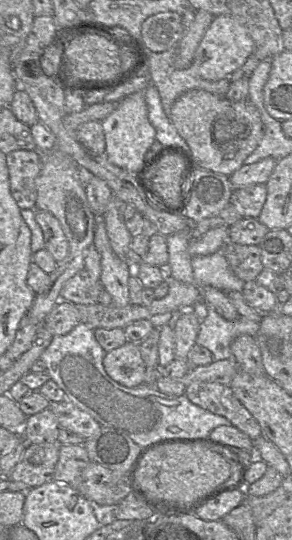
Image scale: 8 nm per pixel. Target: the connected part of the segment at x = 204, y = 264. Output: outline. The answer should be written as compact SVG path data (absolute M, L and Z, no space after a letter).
M225 249L206 256L195 256L191 259L194 284L200 288L211 286L225 293L241 292L245 282L231 270L225 257Z

